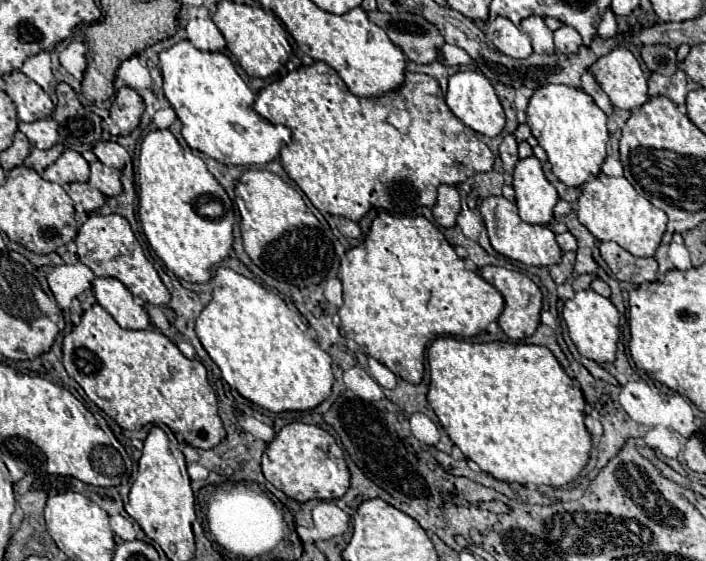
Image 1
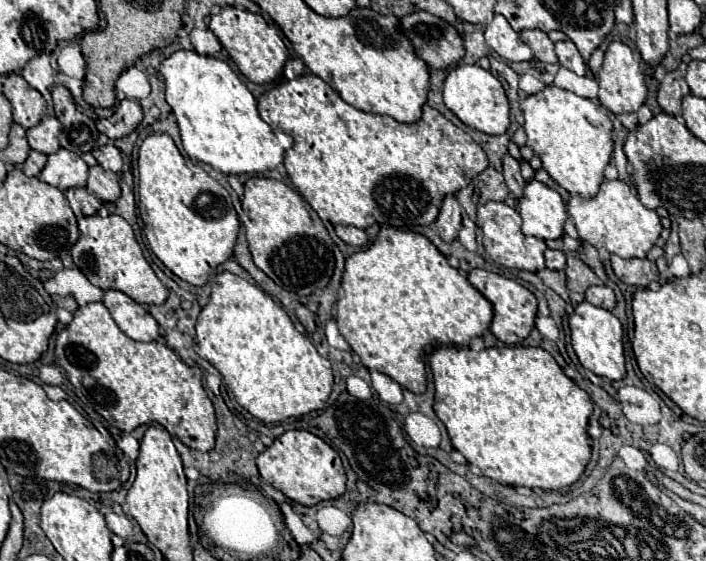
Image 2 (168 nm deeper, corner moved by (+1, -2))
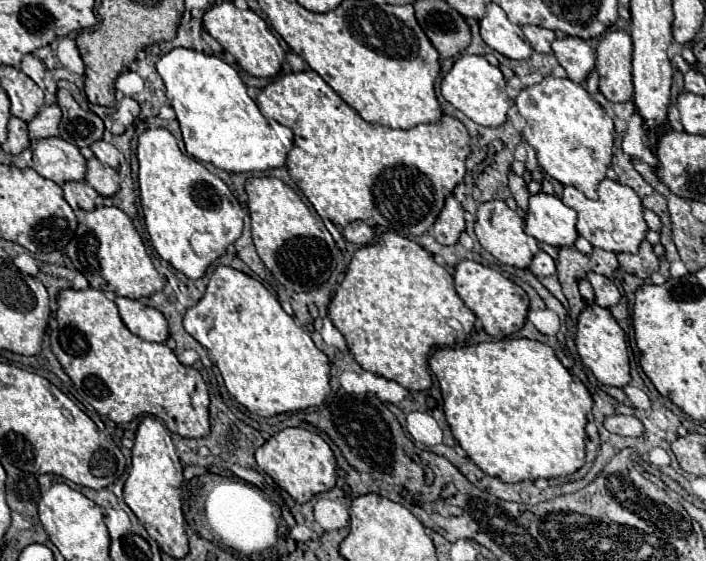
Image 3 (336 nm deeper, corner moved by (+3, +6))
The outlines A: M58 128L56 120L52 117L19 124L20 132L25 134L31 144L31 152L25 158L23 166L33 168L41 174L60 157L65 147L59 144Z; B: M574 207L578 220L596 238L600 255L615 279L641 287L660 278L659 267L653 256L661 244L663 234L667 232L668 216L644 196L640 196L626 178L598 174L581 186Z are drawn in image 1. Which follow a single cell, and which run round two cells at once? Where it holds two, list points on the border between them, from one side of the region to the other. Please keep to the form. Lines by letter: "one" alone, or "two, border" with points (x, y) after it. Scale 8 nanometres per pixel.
A: two, border (58, 143), (56, 142), (47, 149), (31, 147)
B: two, border (598, 244), (601, 241), (615, 241), (633, 255), (652, 257)

